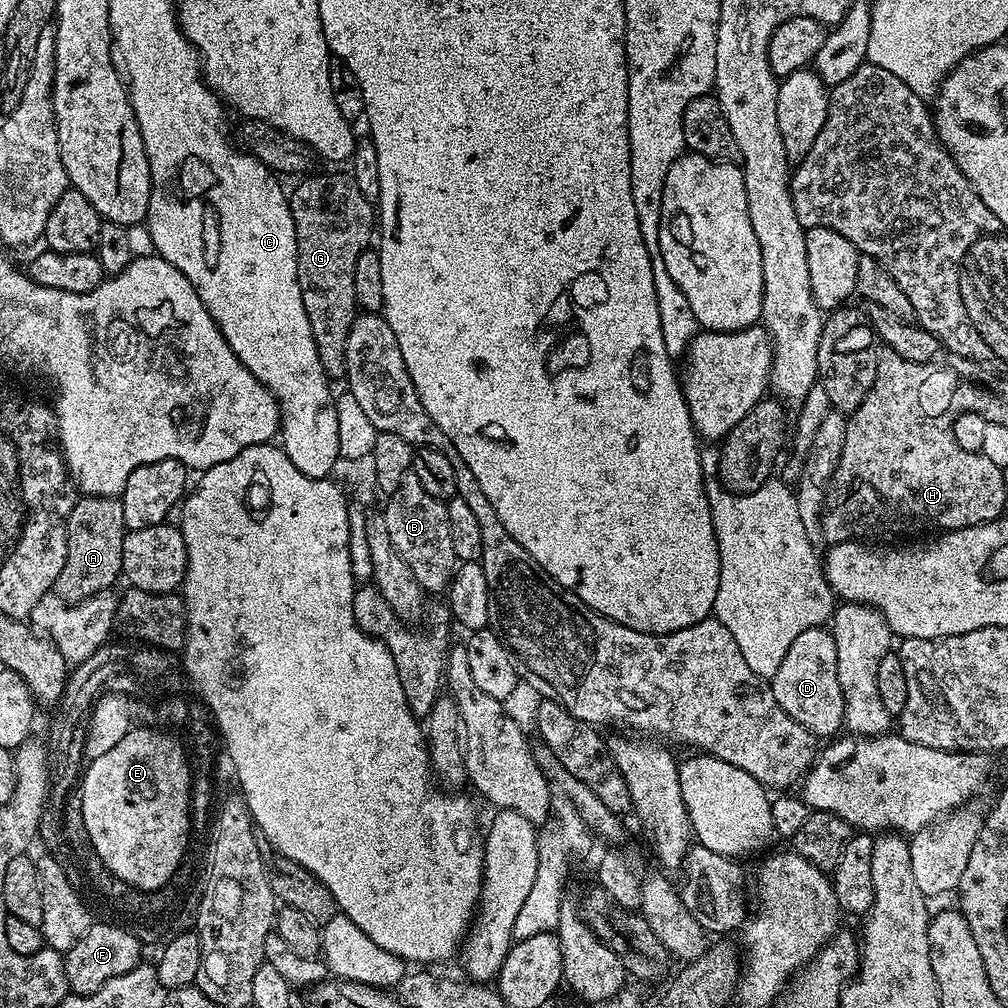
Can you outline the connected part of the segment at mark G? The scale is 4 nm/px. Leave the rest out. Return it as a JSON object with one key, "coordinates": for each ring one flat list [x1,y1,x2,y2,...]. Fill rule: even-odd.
{"coordinates":[[332,170,329,176,312,176,301,179,296,189,291,189,288,205,294,218,296,231,296,261,298,282,302,290,302,306,306,306,306,318,310,318,310,330,314,334,314,346,318,346,318,362,333,381,346,377,346,338,350,338,350,326,356,321,358,307,354,294,354,268,359,255,370,248,374,240,374,225,378,216,373,201,358,190,351,175]]}

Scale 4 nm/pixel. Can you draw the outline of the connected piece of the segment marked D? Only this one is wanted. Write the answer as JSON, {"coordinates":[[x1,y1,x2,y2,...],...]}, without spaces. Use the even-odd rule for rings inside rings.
{"coordinates":[[827,627,802,630,790,650,786,650,786,658,782,658,782,666,778,666,778,674,772,676,770,683,778,706,782,706,794,722,806,726,813,736,832,738,844,728,844,699,842,686,838,686,838,649]]}

